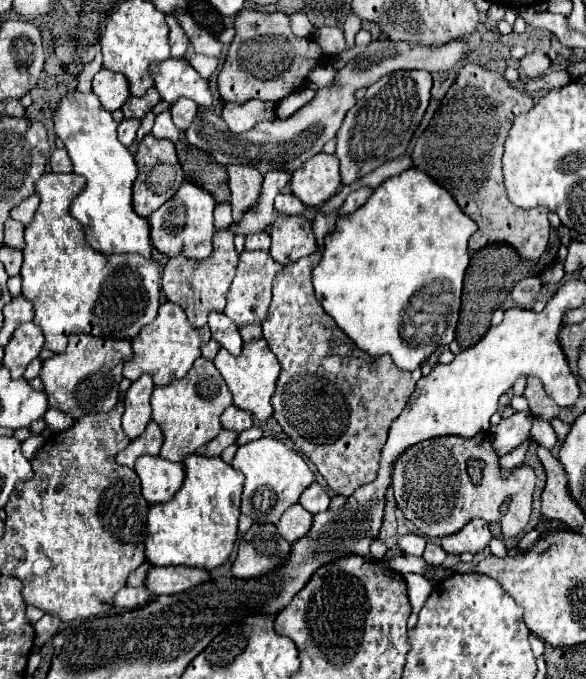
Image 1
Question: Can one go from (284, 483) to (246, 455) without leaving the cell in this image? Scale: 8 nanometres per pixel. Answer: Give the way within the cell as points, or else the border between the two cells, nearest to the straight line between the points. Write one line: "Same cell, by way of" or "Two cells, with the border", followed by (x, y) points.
Same cell, by way of (265, 474)

